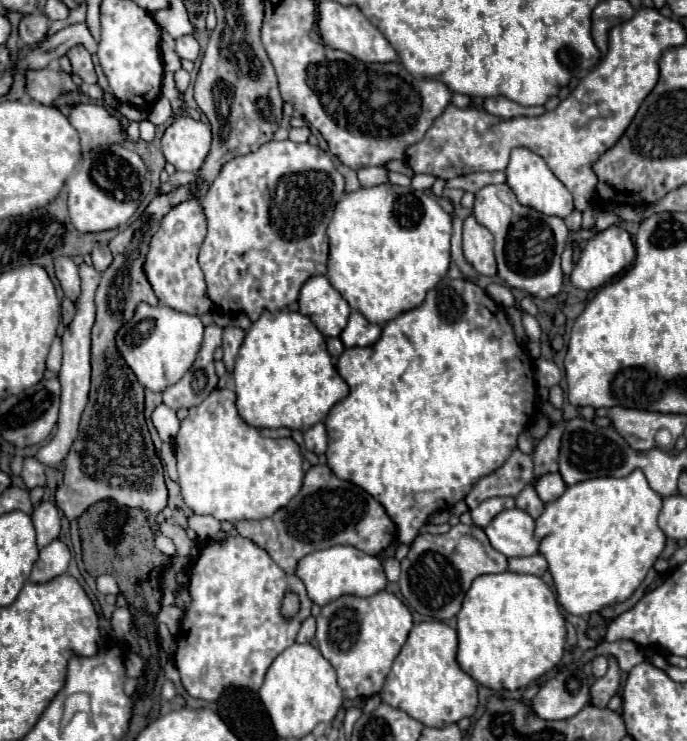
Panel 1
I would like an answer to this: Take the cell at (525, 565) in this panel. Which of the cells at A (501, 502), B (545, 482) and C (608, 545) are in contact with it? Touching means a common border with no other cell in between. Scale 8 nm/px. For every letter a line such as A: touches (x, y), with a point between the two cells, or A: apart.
A: apart
B: apart
C: touches (545, 559)

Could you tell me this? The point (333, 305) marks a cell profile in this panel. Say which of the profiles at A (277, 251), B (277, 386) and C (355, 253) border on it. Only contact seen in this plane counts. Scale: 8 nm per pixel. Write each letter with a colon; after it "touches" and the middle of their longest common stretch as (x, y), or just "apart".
A: touches (306, 281)
B: touches (312, 322)
C: touches (339, 293)

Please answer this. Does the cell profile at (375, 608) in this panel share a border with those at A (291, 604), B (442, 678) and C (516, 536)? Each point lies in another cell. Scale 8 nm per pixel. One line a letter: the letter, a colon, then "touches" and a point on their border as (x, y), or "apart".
A: apart
B: touches (395, 658)
C: apart

